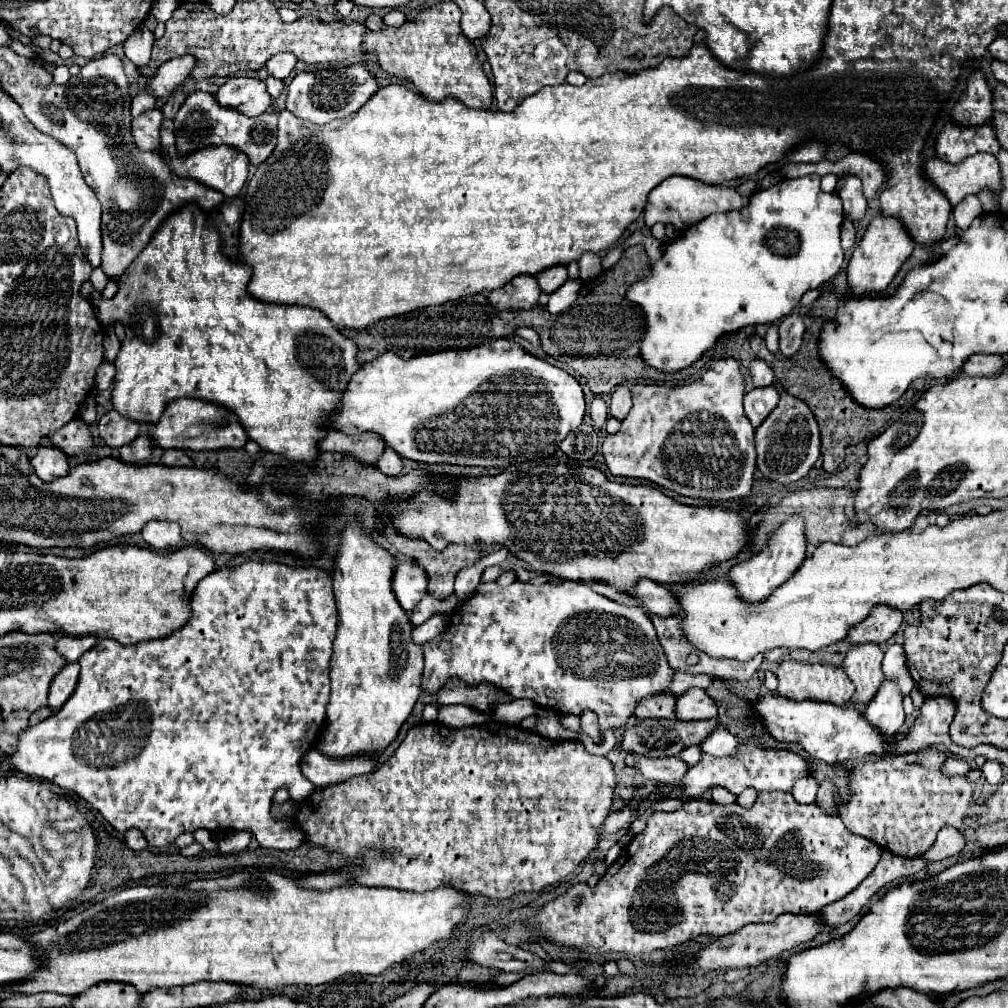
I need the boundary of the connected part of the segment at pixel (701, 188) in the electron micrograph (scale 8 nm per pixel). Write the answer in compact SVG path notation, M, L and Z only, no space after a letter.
M670 177L664 179L650 195L648 195L648 205L644 211L644 223L652 227L654 223L670 223L678 231L684 231L698 221L706 219L712 213L728 213L734 209L746 207L748 197L742 197L736 189L730 187L716 187L716 185L706 185L700 181L694 181L690 177Z

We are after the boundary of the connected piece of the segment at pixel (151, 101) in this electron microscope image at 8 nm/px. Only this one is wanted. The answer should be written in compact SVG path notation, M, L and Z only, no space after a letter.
M142 93L142 95L136 95L132 99L132 115L138 115L138 113L152 109L152 107L156 107L156 99L150 93Z

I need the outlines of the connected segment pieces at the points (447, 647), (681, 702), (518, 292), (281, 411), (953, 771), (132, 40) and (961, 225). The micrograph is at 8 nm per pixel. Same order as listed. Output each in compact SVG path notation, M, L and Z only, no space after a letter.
M514 581L510 587L500 587L498 583L478 585L476 593L452 611L448 629L424 645L422 689L436 693L450 677L460 677L468 685L488 681L502 687L514 699L526 697L540 707L554 707L556 711L576 715L590 709L598 713L600 731L604 733L606 729L626 725L638 699L668 691L672 673L652 621L642 607L618 605L594 593L582 581L562 581L558 585Z
M690 689L676 701L676 717L678 719L716 719L718 717L718 705L704 689Z
M518 275L488 295L490 303L506 309L530 309L540 297L538 281L532 275Z
M184 207L182 211L178 211L178 215L170 215L170 219L166 223L162 223L162 227L158 227L158 231L154 233L154 239L144 247L144 251L134 259L134 263L124 271L118 293L110 301L94 303L96 315L102 321L102 325L104 325L104 313L116 313L116 321L120 321L126 327L126 339L122 341L122 347L114 361L116 377L114 377L114 389L112 389L112 405L120 415L124 415L128 419L134 419L144 425L152 425L152 423L158 423L158 419L162 417L166 403L170 403L178 397L206 399L210 403L218 403L218 405L230 409L238 417L240 425L246 429L248 437L252 441L256 441L264 451L270 451L270 453L290 459L290 461L298 461L298 463L306 463L306 465L314 467L320 457L318 443L324 435L330 433L330 423L332 423L334 415L340 411L346 387L348 387L352 375L356 375L362 367L356 359L358 347L352 339L344 337L328 321L328 317L324 313L320 313L316 309L298 307L298 305L270 305L270 303L256 301L246 291L250 275L252 275L252 271L248 265L234 263L220 253L220 237L206 223L206 215L200 207Z
M948 755L944 765L942 765L942 773L944 775L964 775L968 771L970 771L970 765L966 761L962 761L962 759L952 757L952 755Z
M140 25L126 41L124 41L124 53L126 57L136 63L138 67L146 67L146 63L150 61L150 53L152 53L152 43L154 43L154 35L148 27Z
M966 195L954 209L952 209L952 215L954 215L954 221L956 221L956 227L958 229L968 229L970 223L982 213L980 209L980 203L978 203L978 197L976 195Z

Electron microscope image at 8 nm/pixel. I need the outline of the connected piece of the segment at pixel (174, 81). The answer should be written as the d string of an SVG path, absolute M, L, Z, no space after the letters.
M184 55L184 57L174 57L166 63L162 63L152 77L146 77L146 89L154 93L158 99L168 97L170 93L176 93L182 89L182 85L192 77L196 57L194 55Z

